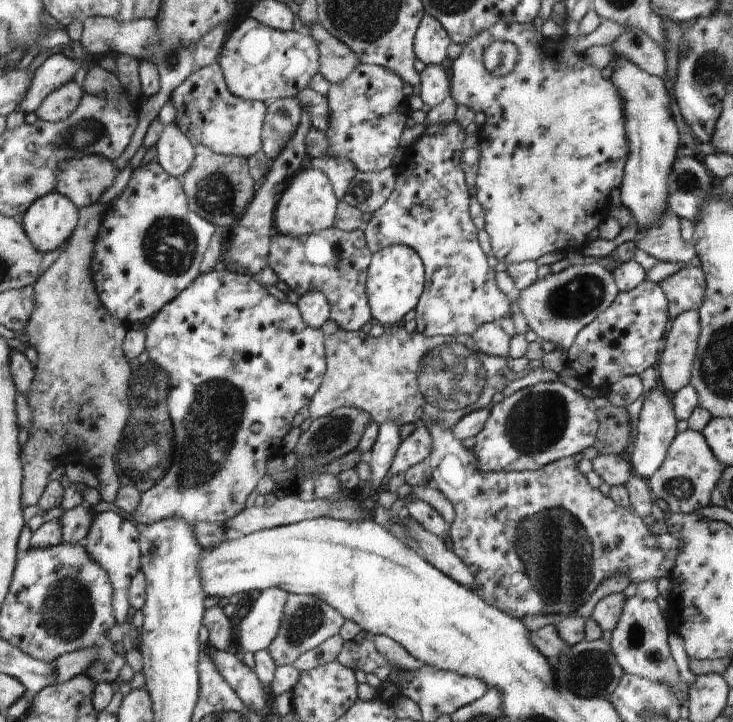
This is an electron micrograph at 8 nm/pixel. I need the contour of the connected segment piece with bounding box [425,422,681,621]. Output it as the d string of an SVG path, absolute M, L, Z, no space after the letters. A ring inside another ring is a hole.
M427 424L425 425L432 436L432 452L426 458L428 471L432 475L432 485L437 487L444 496L450 500L455 508L455 519L449 527L449 545L454 551L454 554L472 570L474 578L476 578L476 586L471 588L476 594L479 594L484 602L490 606L495 606L498 610L503 610L504 614L515 616L517 619L528 618L528 616L553 615L559 621L561 619L570 618L572 614L577 615L580 606L584 606L592 593L607 581L608 578L616 576L616 574L627 574L630 578L631 589L640 582L645 580L658 580L659 578L670 578L672 570L675 568L676 556L680 553L681 542L677 537L670 533L660 535L651 534L640 516L635 512L630 512L629 508L622 508L614 501L606 496L602 496L598 489L594 490L586 476L582 476L580 472L576 472L576 460L572 457L564 458L556 462L551 462L550 465L542 466L538 470L522 471L522 472L480 472L478 470L478 462L476 456L472 454L472 450L467 449L461 440L454 436L451 428L444 428L442 424Z

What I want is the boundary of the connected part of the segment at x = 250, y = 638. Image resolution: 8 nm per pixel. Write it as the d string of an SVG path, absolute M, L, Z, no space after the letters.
M276 587L261 591L240 623L238 640L246 652L254 654L270 648L276 634L279 634L288 594L288 591Z

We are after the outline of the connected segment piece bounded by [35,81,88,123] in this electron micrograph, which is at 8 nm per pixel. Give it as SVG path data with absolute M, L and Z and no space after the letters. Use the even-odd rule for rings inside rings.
M69 82L62 88L58 88L56 92L52 92L35 114L39 119L53 123L66 120L80 108L87 93L85 85Z

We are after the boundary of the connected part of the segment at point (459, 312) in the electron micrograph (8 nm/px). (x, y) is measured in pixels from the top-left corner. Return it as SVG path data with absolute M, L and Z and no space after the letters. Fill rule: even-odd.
M456 121L450 122L442 132L434 136L424 132L410 144L400 164L396 166L398 181L390 200L372 214L370 221L363 226L373 252L378 252L386 246L402 244L412 247L412 250L420 255L426 271L426 284L416 306L416 331L428 337L471 336L480 325L500 323L500 320L510 318L510 300L496 286L496 270L490 268L488 258L478 244L476 226L468 214L470 190L464 182L464 172L460 166L466 136L464 129Z

